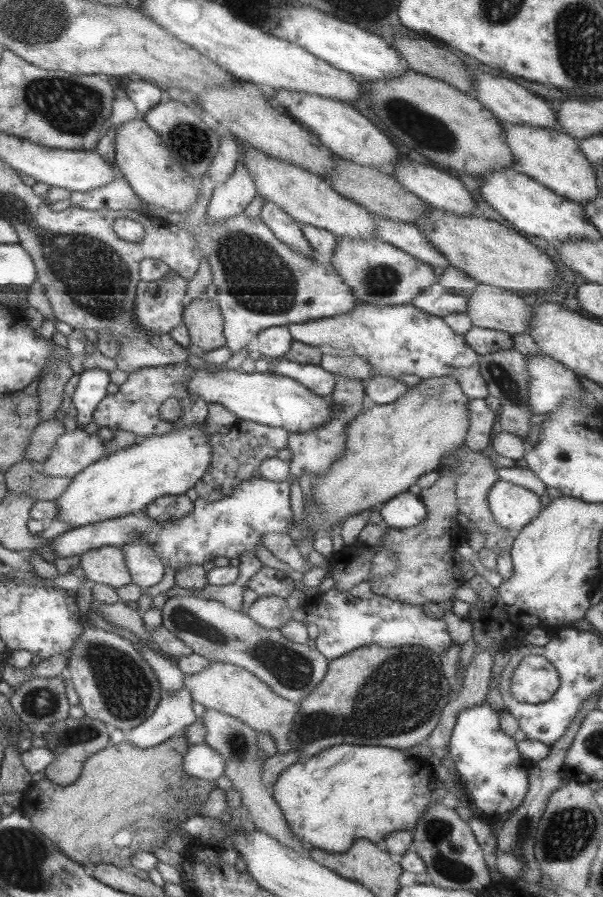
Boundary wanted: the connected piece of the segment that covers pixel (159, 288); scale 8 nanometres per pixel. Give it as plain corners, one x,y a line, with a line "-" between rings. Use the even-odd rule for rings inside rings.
177,272
154,282
141,280
136,286
134,298
137,328
150,331
154,336
169,334
182,323
183,298
189,282

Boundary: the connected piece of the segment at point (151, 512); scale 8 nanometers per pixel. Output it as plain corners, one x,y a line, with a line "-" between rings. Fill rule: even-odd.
185,494
158,497
144,510
144,514
155,522
171,522
171,520
189,516
194,511
194,501

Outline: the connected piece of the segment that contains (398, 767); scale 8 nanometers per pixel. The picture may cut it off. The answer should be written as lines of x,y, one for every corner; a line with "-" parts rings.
334,745
322,750
316,756
309,757
307,760
295,762
292,766
288,766
282,774
278,775
274,786
272,786
272,794
274,801
282,809
286,821
290,823
290,831
294,836
303,842
312,844
312,848
316,847
328,852
343,853
347,851
354,841
358,839
368,839
379,845
383,845
384,838
396,830
413,830
418,824
418,818
426,812
426,807
431,804
434,798
434,792
430,789
431,778
434,777
434,771
427,758
417,756
408,757
400,749
390,748
387,746
360,746
360,745

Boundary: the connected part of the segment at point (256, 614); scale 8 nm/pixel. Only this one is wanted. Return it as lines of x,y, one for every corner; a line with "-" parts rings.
262,596
250,606
249,617
268,629
281,629
291,619
287,600
278,596

